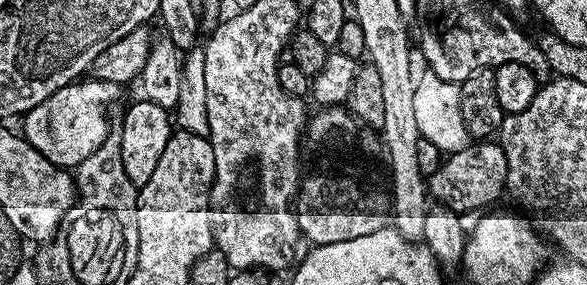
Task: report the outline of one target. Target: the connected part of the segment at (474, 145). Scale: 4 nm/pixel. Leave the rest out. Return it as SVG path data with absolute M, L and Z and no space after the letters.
M471 142L458 152L449 153L438 167L433 169L428 180L428 192L441 207L467 214L466 212L474 212L477 208L485 209L490 206L485 204L490 204L498 195L503 195L507 174L508 162L501 143Z

